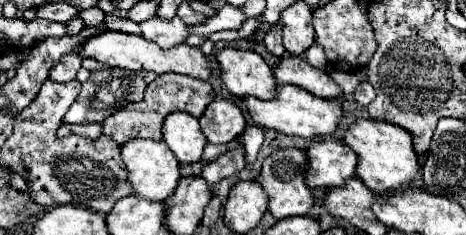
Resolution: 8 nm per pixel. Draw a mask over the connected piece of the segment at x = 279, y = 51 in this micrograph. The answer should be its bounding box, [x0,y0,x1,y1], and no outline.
[264,25,284,57]

